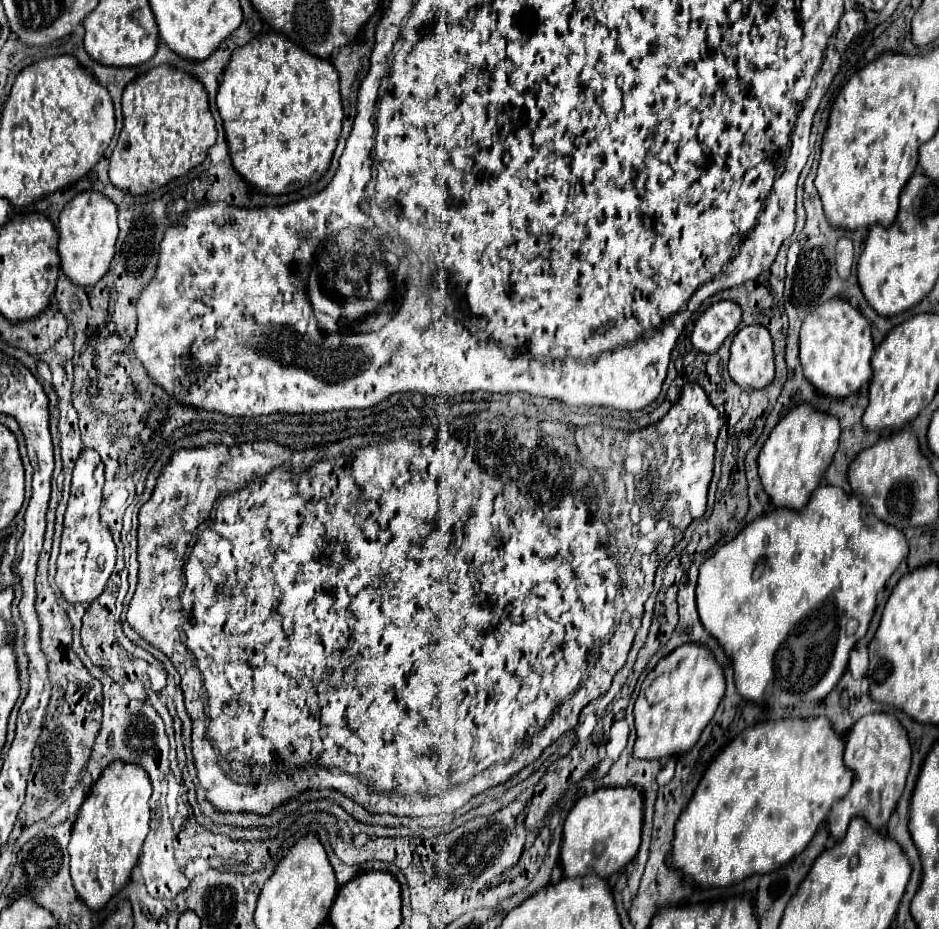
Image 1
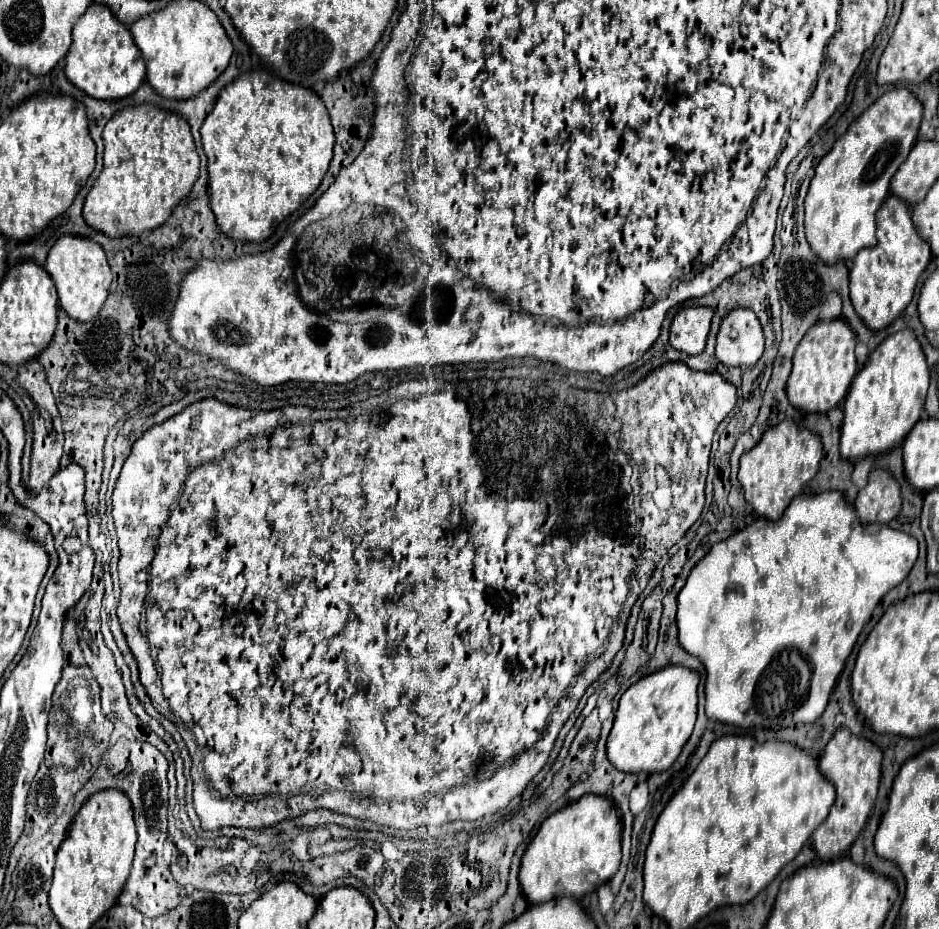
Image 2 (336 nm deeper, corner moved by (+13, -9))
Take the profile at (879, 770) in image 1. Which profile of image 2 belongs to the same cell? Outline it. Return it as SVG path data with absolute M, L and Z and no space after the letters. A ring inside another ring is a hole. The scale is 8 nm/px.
M842 726L836 730L820 756L820 772L836 786L836 802L830 808L828 818L812 834L812 848L820 858L834 860L850 850L874 808L882 780L882 750Z

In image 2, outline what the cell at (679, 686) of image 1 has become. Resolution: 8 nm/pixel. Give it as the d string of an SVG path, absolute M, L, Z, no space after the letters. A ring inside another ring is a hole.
M670 664L632 684L618 702L612 732L608 736L608 760L620 772L662 772L678 758L696 722L698 674L690 668Z

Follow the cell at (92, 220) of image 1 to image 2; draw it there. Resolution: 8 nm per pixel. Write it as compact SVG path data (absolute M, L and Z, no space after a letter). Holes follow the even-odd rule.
M72 234L60 236L48 252L46 272L54 278L60 308L70 318L80 320L80 322L88 322L100 312L100 308L108 296L112 272L106 262L104 250L98 242L94 242L90 238L82 238L82 236L72 236Z

